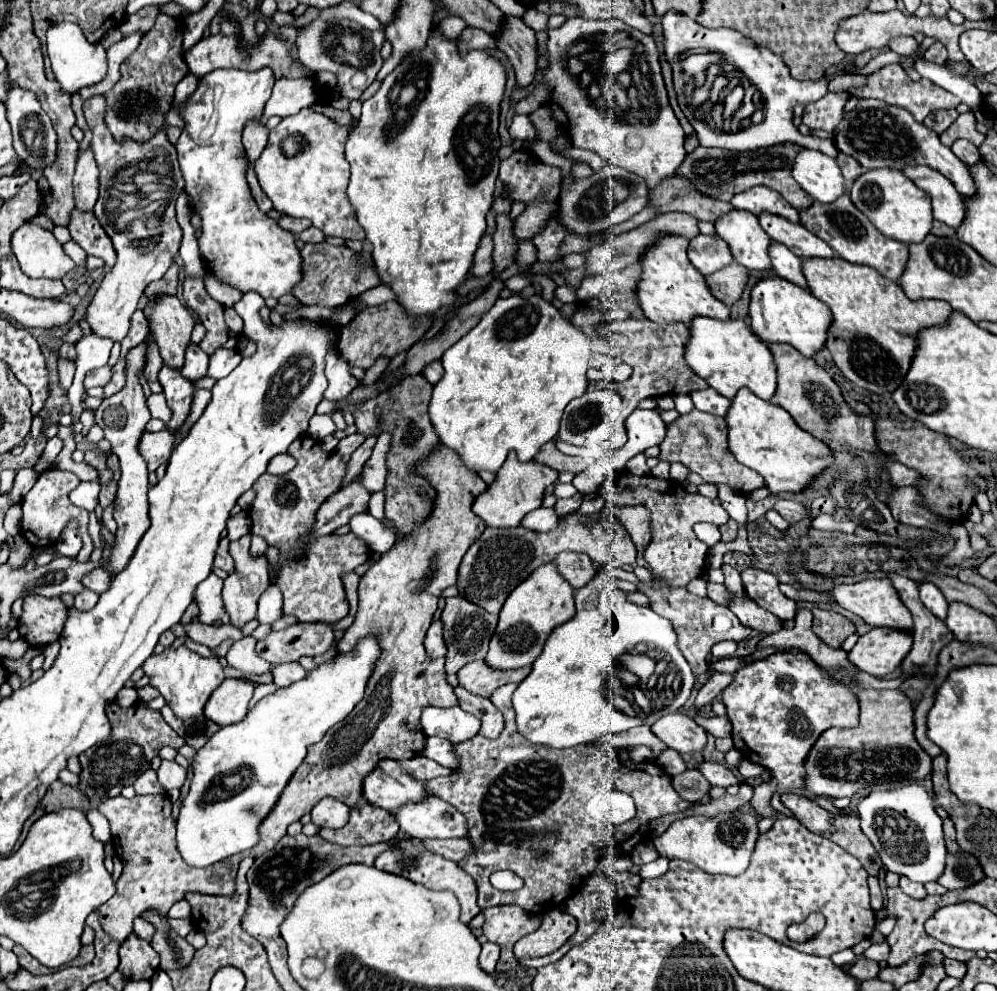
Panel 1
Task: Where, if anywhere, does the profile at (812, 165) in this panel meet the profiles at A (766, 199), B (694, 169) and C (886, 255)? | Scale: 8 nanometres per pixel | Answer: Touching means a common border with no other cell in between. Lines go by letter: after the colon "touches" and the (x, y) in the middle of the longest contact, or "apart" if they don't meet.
A: apart
B: touches (795, 179)
C: touches (828, 202)

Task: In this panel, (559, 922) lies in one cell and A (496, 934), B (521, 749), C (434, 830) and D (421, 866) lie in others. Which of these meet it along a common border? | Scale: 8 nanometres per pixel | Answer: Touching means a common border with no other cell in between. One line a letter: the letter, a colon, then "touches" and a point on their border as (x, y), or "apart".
A: touches (524, 935)
B: touches (550, 908)
C: apart
D: apart

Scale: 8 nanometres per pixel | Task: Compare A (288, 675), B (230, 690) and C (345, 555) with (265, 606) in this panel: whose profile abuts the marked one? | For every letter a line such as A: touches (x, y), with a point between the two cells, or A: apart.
A: apart
B: apart
C: touches (282, 597)

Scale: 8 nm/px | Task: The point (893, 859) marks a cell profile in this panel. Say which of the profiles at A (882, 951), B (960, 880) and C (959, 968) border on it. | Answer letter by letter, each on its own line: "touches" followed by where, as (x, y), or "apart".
A: apart
B: touches (944, 867)
C: apart

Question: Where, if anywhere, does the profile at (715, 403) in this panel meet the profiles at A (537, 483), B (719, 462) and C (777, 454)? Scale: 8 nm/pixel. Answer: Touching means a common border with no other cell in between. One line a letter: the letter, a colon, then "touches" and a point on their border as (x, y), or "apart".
A: apart
B: touches (708, 412)
C: touches (728, 407)

